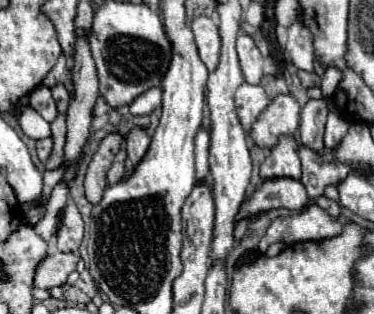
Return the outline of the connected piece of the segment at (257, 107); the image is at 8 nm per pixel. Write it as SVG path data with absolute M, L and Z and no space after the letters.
M242 83L236 91L236 109L238 109L238 117L240 123L244 127L244 131L250 131L254 121L260 117L260 113L268 107L270 99L266 97L266 91L260 85L250 85L250 83Z

